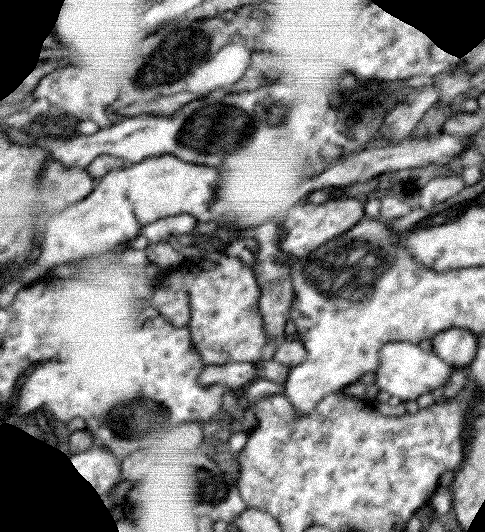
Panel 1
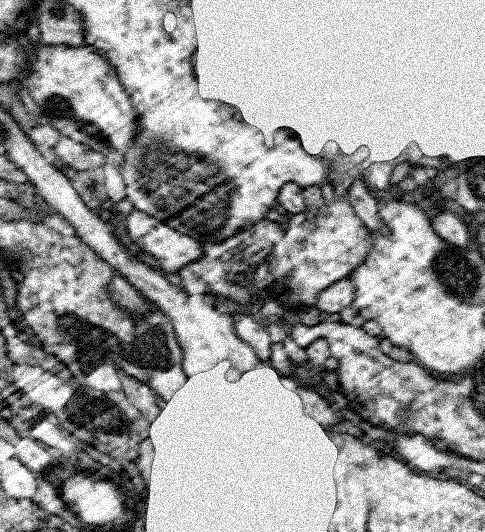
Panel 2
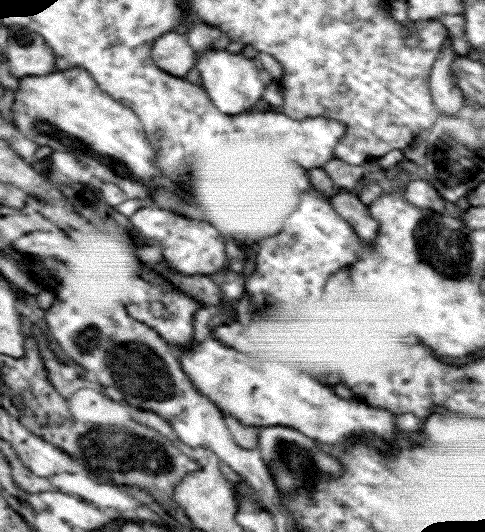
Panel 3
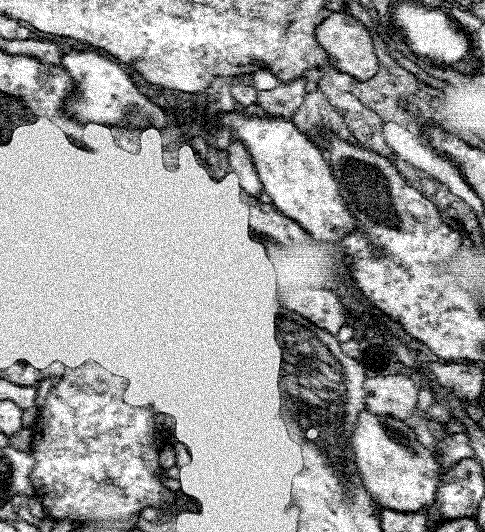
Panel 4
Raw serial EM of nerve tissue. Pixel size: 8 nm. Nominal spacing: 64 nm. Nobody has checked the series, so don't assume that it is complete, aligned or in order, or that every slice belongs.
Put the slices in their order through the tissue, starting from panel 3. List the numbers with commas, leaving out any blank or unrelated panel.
3, 1, 2, 4

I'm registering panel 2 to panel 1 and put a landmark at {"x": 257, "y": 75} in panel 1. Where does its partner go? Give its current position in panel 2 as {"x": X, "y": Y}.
{"x": 39, "y": 356}

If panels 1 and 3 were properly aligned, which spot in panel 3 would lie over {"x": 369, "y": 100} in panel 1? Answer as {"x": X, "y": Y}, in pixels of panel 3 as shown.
{"x": 19, "y": 278}

